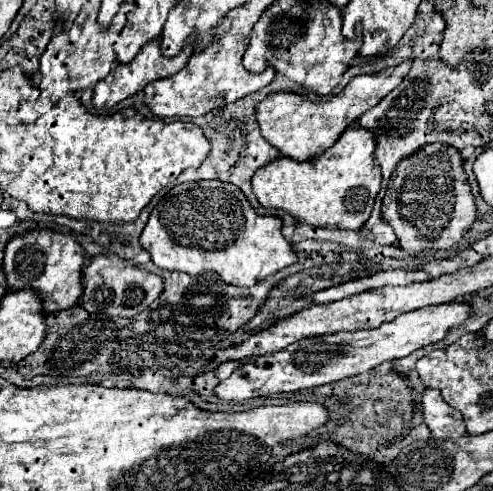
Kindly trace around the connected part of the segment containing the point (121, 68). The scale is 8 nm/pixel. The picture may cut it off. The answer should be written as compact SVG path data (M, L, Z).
M154 40L152 44L146 44L140 52L140 56L136 56L130 64L118 64L106 78L102 78L96 86L94 86L94 96L92 96L92 104L98 112L106 112L110 110L112 106L116 106L118 102L134 96L136 92L144 90L146 84L158 80L158 78L166 78L166 76L172 76L176 74L182 66L186 66L188 58L192 56L192 46L186 44L186 48L174 56L174 58L164 58L162 52L160 52L160 40Z

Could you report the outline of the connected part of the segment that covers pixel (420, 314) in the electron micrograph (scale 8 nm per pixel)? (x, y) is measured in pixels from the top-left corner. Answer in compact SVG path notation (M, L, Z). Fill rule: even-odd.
M446 302L442 306L430 306L430 308L406 312L396 320L386 322L378 328L306 338L306 340L300 340L300 344L290 344L290 348L282 352L258 356L254 362L246 362L238 370L234 370L230 378L222 380L216 386L216 396L222 400L242 402L256 396L296 392L304 388L338 382L342 378L368 372L386 360L404 358L418 348L444 340L448 330L464 324L472 316L472 312L474 310L468 302Z

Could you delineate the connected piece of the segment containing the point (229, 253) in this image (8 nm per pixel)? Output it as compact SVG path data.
M218 180L186 182L174 186L152 210L146 228L140 236L142 248L152 256L152 262L166 270L178 270L188 276L200 276L204 272L216 272L226 284L250 288L264 280L266 276L276 274L278 270L292 266L296 254L290 242L280 232L282 220L276 216L260 216L254 212L246 196L234 186Z

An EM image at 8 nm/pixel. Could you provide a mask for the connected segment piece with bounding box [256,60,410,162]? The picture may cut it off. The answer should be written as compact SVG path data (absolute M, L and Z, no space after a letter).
M410 60L402 62L396 68L384 68L380 74L362 74L354 78L340 94L332 96L326 102L304 100L294 92L270 94L256 106L256 122L260 126L262 136L270 140L270 144L282 156L288 156L296 162L306 162L328 150L346 128L350 128L366 110L374 108L386 94L390 94L408 74L408 70Z

